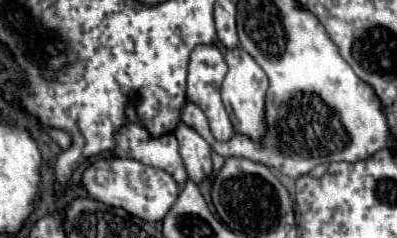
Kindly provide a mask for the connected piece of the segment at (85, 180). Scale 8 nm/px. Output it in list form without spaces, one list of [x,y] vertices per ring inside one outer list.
[[[116,156],[102,158],[90,164],[82,174],[82,186],[94,200],[104,202],[108,206],[124,208],[128,214],[146,222],[160,222],[164,214],[172,208],[172,202],[176,202],[176,194],[180,192],[174,178],[164,170],[156,170],[142,162],[124,160]]]

